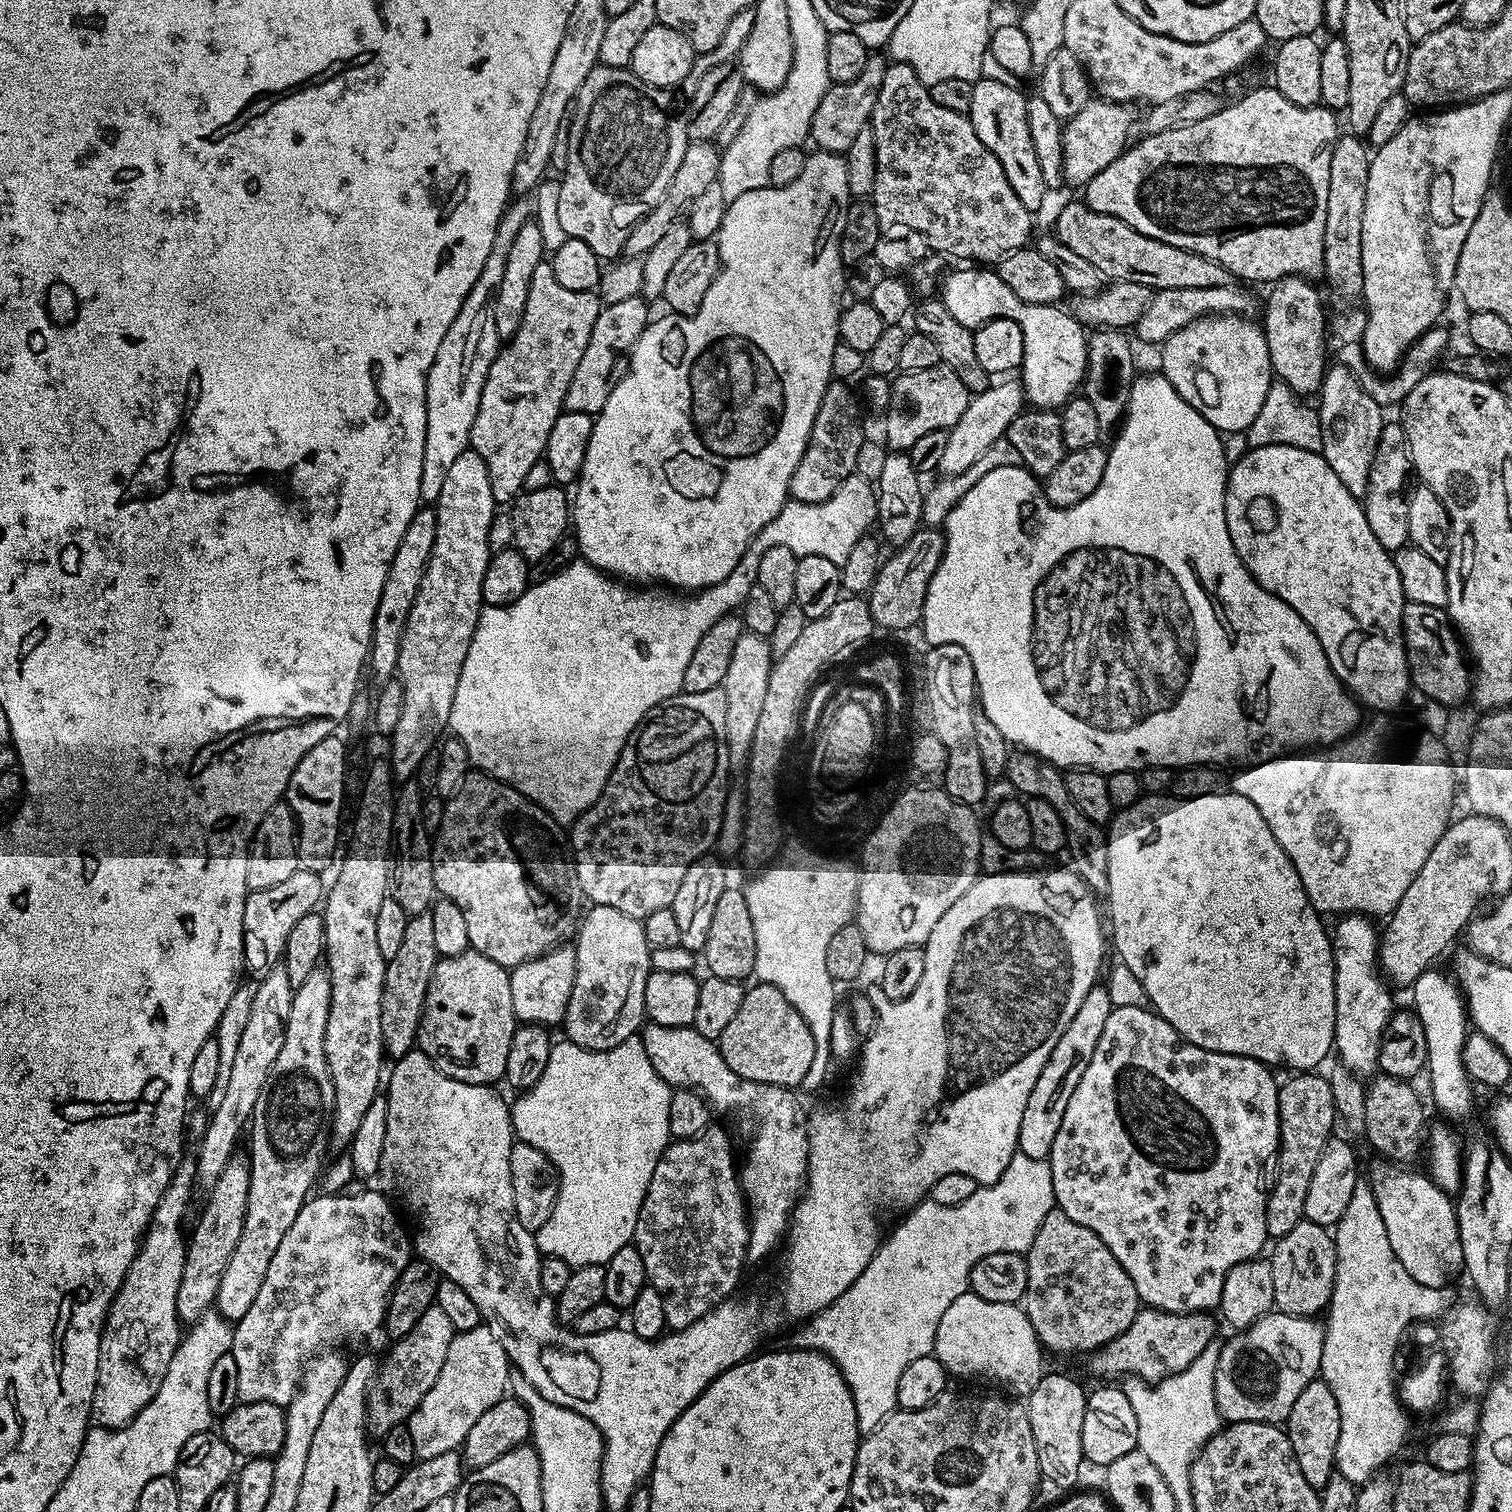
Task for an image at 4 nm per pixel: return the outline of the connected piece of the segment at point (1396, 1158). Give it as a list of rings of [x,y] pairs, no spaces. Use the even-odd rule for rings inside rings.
[[[1376,1074],[1371,1077],[1368,1089],[1364,1092],[1364,1136],[1368,1144],[1377,1153],[1377,1157],[1401,1166],[1411,1165],[1411,1160],[1421,1159],[1422,1149],[1426,1144],[1426,1124],[1424,1128],[1424,1108],[1420,1105],[1420,1096],[1411,1087],[1409,1081],[1399,1080],[1393,1076]]]

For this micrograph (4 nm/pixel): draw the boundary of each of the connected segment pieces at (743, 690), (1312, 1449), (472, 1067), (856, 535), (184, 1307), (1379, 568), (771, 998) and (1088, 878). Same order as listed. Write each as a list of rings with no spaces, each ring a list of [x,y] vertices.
[[[747,630],[740,635],[722,685],[726,694],[726,746],[729,761],[743,761],[752,749],[754,730],[758,727],[758,717],[762,715],[762,705],[766,698],[766,686],[770,682],[772,661],[769,637]]]
[[[1322,1378],[1311,1380],[1298,1394],[1293,1408],[1286,1421],[1286,1431],[1290,1438],[1290,1446],[1294,1446],[1294,1458],[1298,1458],[1298,1466],[1310,1486],[1323,1490],[1326,1482],[1336,1472],[1336,1451],[1338,1450],[1338,1430],[1342,1430],[1342,1422],[1338,1414],[1338,1402],[1331,1392],[1330,1386]]]
[[[466,951],[437,959],[416,1035],[419,1051],[434,1061],[436,1068],[467,1084],[495,1085],[504,1080],[506,1054],[518,1021],[510,998],[509,969],[486,958],[486,954]]]
[[[850,475],[833,496],[817,504],[803,504],[789,499],[782,506],[779,519],[796,520],[796,544],[794,551],[797,557],[819,554],[821,558],[830,558],[830,562],[842,565],[850,558],[850,550],[863,536],[869,535],[868,528],[877,523],[876,493],[873,485],[861,476]]]
[[[237,1150],[226,1162],[226,1170],[222,1170],[218,1182],[207,1189],[208,1201],[204,1204],[204,1213],[197,1220],[196,1226],[193,1230],[191,1227],[186,1262],[182,1268],[182,1282],[178,1284],[178,1314],[185,1325],[191,1326],[216,1303],[222,1273],[226,1270],[230,1257],[234,1255],[234,1249],[238,1247],[238,1238],[242,1238],[242,1226],[246,1226],[251,1174],[249,1153]]]
[[[1258,446],[1248,448],[1245,453],[1237,464],[1235,461],[1228,469],[1228,485],[1224,499],[1226,526],[1230,530],[1230,542],[1234,542],[1234,550],[1238,558],[1242,558],[1248,573],[1267,592],[1282,598],[1282,602],[1286,602],[1286,606],[1290,606],[1290,610],[1297,612],[1298,618],[1302,618],[1302,622],[1306,622],[1306,626],[1314,630],[1314,638],[1322,642],[1322,650],[1334,674],[1365,709],[1377,708],[1380,712],[1388,712],[1391,708],[1398,707],[1403,700],[1405,703],[1410,692],[1410,673],[1402,634],[1402,610],[1406,603],[1402,590],[1402,578],[1398,578],[1398,570],[1392,561],[1393,553],[1387,552],[1378,542],[1378,538],[1374,538],[1374,533],[1370,530],[1370,522],[1366,522],[1363,503],[1354,494],[1350,494],[1346,486],[1342,486],[1338,474],[1330,470],[1330,462],[1326,462],[1324,455],[1319,452],[1298,450],[1298,446]]]
[[[759,982],[753,983],[753,985],[753,988],[749,987],[745,991],[744,997],[742,998],[742,1006],[734,1014],[733,1020],[727,1024],[726,1030],[722,1030],[718,1041],[722,1058],[726,1062],[726,1066],[730,1066],[730,1070],[734,1070],[734,1074],[738,1074],[741,1080],[795,1089],[802,1082],[802,1078],[806,1078],[806,1074],[814,1062],[814,1037],[810,1034],[810,1026],[806,1022],[806,1018],[802,1018],[802,1014],[798,1014],[798,1010],[794,1010],[794,1006],[790,1006],[790,1002],[786,1002],[786,994],[782,994],[782,990],[778,990],[778,986],[770,986],[769,984],[761,984]]]
[[[1016,750],[1008,757],[1006,780],[1009,780],[1021,792],[1021,794],[1019,793],[1021,797],[1045,800],[1050,802],[1050,806],[1054,806],[1054,810],[1058,810],[1058,814],[1062,818],[1062,826],[1066,830],[1064,843],[1066,853],[1068,852],[1069,858],[1072,859],[1071,871],[1078,873],[1082,882],[1086,882],[1088,889],[1097,897],[1107,897],[1110,886],[1110,861],[1106,859],[1108,842],[1105,829],[1099,824],[1090,822],[1090,818],[1086,818],[1086,814],[1082,814],[1078,810],[1078,806],[1074,806],[1074,802],[1070,798],[1070,790],[1066,790],[1064,777],[1065,773],[1055,764],[1040,759],[1032,752]]]

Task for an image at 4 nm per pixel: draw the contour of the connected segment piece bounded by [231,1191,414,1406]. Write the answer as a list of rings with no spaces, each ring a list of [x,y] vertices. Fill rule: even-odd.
[[[356,1192],[353,1196],[316,1194],[298,1210],[298,1218],[286,1230],[274,1258],[270,1258],[266,1282],[262,1282],[250,1310],[235,1321],[232,1330],[231,1353],[234,1362],[238,1362],[241,1402],[274,1402],[286,1406],[300,1391],[300,1373],[313,1356],[329,1346],[340,1346],[336,1344],[344,1339],[360,1340],[381,1331],[390,1294],[402,1270],[414,1258],[414,1240],[388,1205],[389,1197],[377,1192]]]

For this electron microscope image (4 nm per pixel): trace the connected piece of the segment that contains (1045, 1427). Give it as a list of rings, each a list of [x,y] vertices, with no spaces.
[[[1051,1372],[1041,1376],[1039,1382],[1027,1393],[1030,1430],[1038,1450],[1041,1477],[1047,1483],[1049,1480],[1060,1488],[1068,1488],[1064,1490],[1072,1490],[1077,1487],[1075,1484],[1080,1476],[1080,1467],[1086,1464],[1082,1450],[1082,1418],[1086,1418],[1088,1392],[1074,1377],[1064,1372]]]

